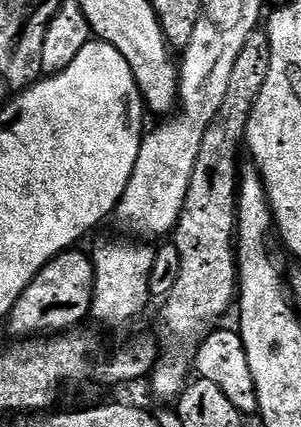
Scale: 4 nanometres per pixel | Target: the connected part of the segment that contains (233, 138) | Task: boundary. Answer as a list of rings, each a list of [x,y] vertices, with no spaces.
[[[256,31],[247,39],[239,54],[239,59],[235,62],[223,107],[219,107],[219,113],[207,127],[203,135],[203,143],[199,147],[199,159],[195,159],[195,171],[191,171],[191,187],[187,187],[187,199],[183,203],[183,211],[179,215],[177,228],[171,237],[172,244],[176,245],[179,251],[179,259],[183,259],[183,271],[179,271],[178,282],[163,301],[165,310],[161,313],[162,341],[159,341],[159,356],[151,369],[153,393],[161,401],[173,403],[180,397],[194,372],[197,350],[204,343],[205,336],[222,324],[221,316],[228,311],[232,301],[234,304],[239,293],[235,252],[237,186],[239,184],[237,152],[240,149],[242,152],[249,116],[255,107],[255,99],[259,99],[259,91],[263,91],[263,83],[267,83],[269,72],[271,72],[271,39],[268,32]]]

